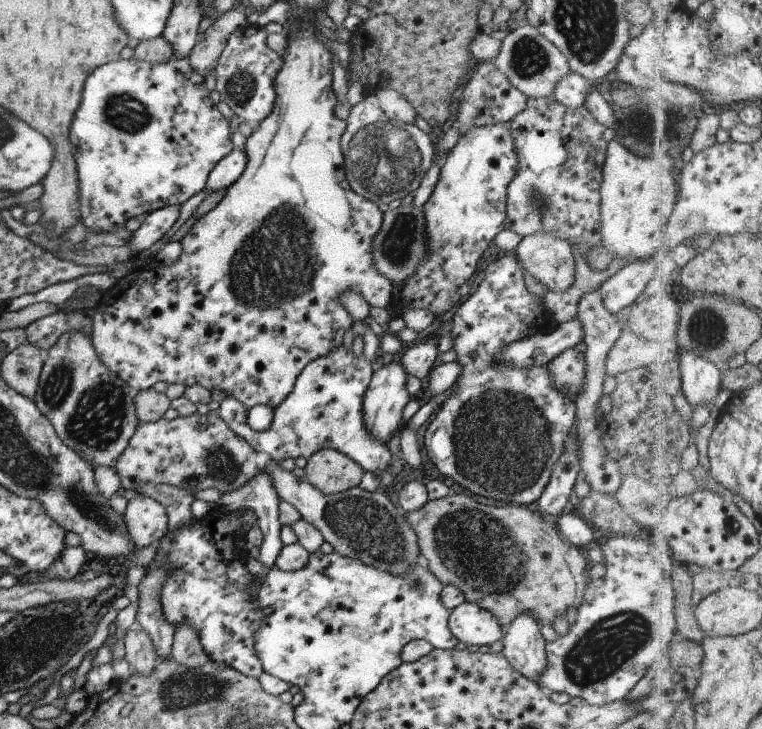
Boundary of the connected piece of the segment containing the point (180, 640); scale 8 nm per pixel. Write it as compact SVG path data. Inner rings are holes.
M180 625L174 628L170 651L170 656L175 662L192 670L209 660L200 647L197 633L188 625Z

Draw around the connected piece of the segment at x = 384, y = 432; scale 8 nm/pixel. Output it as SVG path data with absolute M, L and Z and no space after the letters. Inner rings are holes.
M391 362L382 365L372 372L370 381L362 396L361 410L363 426L368 430L372 439L385 443L402 427L401 412L409 399L405 390L407 374L400 363Z

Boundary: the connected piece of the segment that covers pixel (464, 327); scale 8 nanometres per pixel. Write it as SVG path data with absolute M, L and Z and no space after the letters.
M503 256L498 260L489 264L484 270L483 280L477 286L475 293L469 295L465 302L461 303L457 311L451 318L449 337L452 339L452 348L456 352L455 360L462 366L460 375L456 383L450 390L448 399L445 399L440 407L435 411L435 416L429 420L427 428L423 434L423 448L425 448L426 460L436 468L440 474L445 477L447 483L456 482L459 486L466 488L471 494L484 497L485 499L492 499L497 503L513 503L515 505L526 505L532 507L536 500L540 497L542 490L546 487L548 478L550 477L553 465L557 462L559 455L562 453L565 439L567 438L568 430L574 424L574 414L576 408L574 407L573 399L568 393L558 391L552 384L550 374L546 369L547 365L538 367L529 367L528 369L515 369L514 367L503 367L499 365L494 358L496 354L506 344L515 342L526 336L534 335L535 333L549 332L555 327L555 322L551 320L551 316L544 308L542 298L533 295L525 289L525 282L523 281L524 268L516 257Z

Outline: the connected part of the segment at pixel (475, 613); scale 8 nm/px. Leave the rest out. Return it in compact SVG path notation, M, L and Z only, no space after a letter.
M467 601L450 610L447 628L458 640L460 647L473 644L482 649L501 639L503 633L503 629L489 611Z

